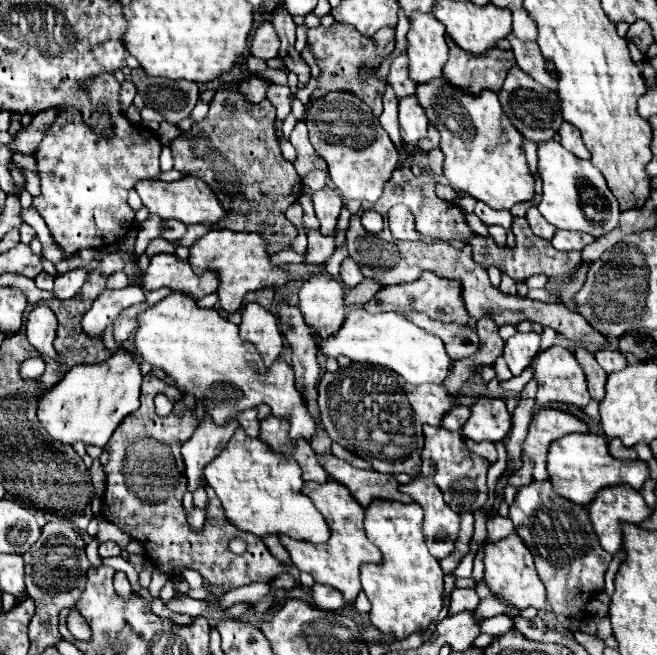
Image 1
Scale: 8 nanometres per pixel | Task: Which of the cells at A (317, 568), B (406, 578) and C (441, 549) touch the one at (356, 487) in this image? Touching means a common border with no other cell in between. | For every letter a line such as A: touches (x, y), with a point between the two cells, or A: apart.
A: touches (349, 491)
B: touches (387, 499)
C: touches (404, 493)

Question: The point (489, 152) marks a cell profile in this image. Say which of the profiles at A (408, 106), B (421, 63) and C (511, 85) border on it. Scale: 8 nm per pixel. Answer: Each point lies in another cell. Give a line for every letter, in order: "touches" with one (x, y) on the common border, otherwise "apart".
A: touches (422, 109)
B: touches (429, 79)
C: touches (509, 117)

